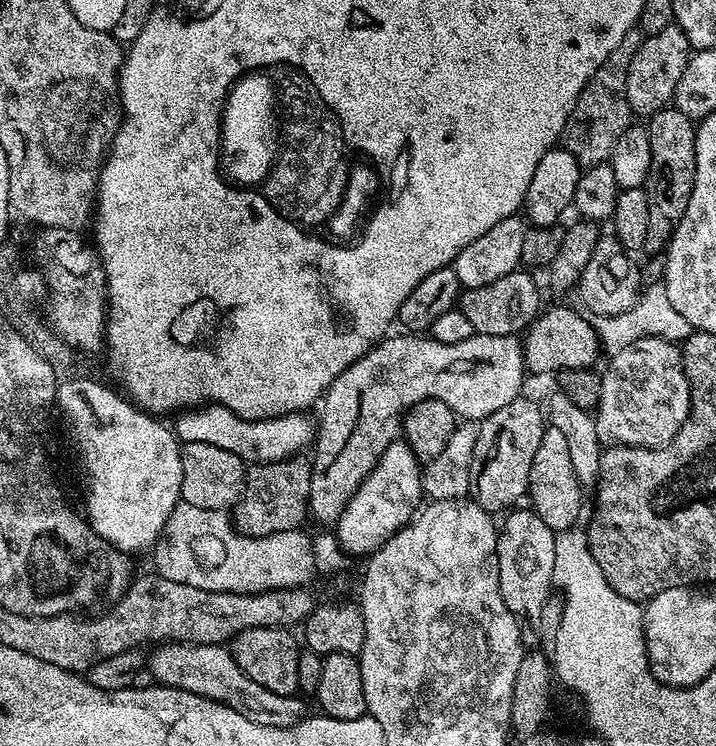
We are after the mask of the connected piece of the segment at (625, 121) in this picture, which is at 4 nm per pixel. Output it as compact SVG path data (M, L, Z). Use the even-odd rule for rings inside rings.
M605 74L595 77L594 83L580 97L572 113L566 118L564 132L559 143L565 152L572 155L580 164L581 169L593 168L605 163L614 150L614 142L622 138L622 134L633 123L634 116L624 99L623 91L608 88L612 80Z

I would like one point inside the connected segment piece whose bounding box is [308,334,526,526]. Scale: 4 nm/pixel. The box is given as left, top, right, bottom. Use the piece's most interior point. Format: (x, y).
(363, 410)

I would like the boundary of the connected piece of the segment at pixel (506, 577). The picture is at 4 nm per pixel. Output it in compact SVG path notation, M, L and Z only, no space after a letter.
M531 509L509 511L505 515L505 522L501 523L496 537L496 557L498 558L498 578L502 590L502 602L506 602L506 610L514 614L521 629L535 629L539 622L542 606L546 605L549 596L554 592L554 554L556 553L556 536L549 527L539 519Z

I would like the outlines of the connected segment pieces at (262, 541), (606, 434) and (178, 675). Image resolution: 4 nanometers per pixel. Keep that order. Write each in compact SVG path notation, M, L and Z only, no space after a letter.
M181 502L168 519L166 575L174 582L198 586L198 590L233 592L234 595L257 596L261 592L302 588L309 583L307 580L311 576L317 575L313 537L302 533L297 530L269 536L243 536L236 531L227 511Z
M642 337L640 340L610 356L608 369L602 372L600 404L594 409L594 427L599 435L616 446L641 450L665 448L674 434L686 422L688 407L692 404L692 391L688 388L688 374L682 363L682 352L675 343L659 337Z
M169 644L159 645L152 657L147 657L146 668L152 671L157 685L166 688L177 688L183 692L193 692L207 700L216 700L219 704L230 706L242 718L250 718L250 722L275 728L292 728L305 719L304 704L299 695L283 696L274 694L274 690L266 690L266 686L258 686L254 678L250 678L238 666L231 651L222 644Z

